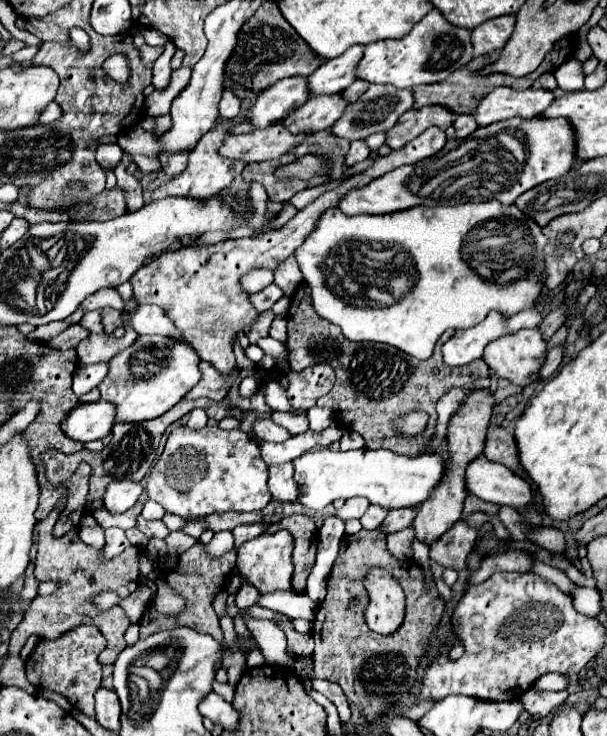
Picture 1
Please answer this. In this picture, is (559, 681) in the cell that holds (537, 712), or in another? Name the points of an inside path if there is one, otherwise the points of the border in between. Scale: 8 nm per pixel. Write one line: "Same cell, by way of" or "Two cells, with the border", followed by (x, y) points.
Two cells, with the border (532, 688), (535, 692), (566, 690)

